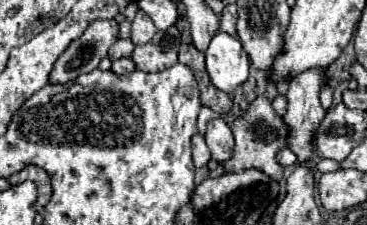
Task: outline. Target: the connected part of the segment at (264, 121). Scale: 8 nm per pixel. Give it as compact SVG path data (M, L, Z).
M263 95L255 97L249 103L249 107L233 121L231 133L235 137L235 149L233 149L233 157L223 163L225 173L241 173L245 169L259 169L275 181L279 181L283 177L283 167L279 165L277 155L279 155L279 151L287 149L289 127L283 121L283 117L275 113L275 109L271 107L271 101L267 97L263 97Z

